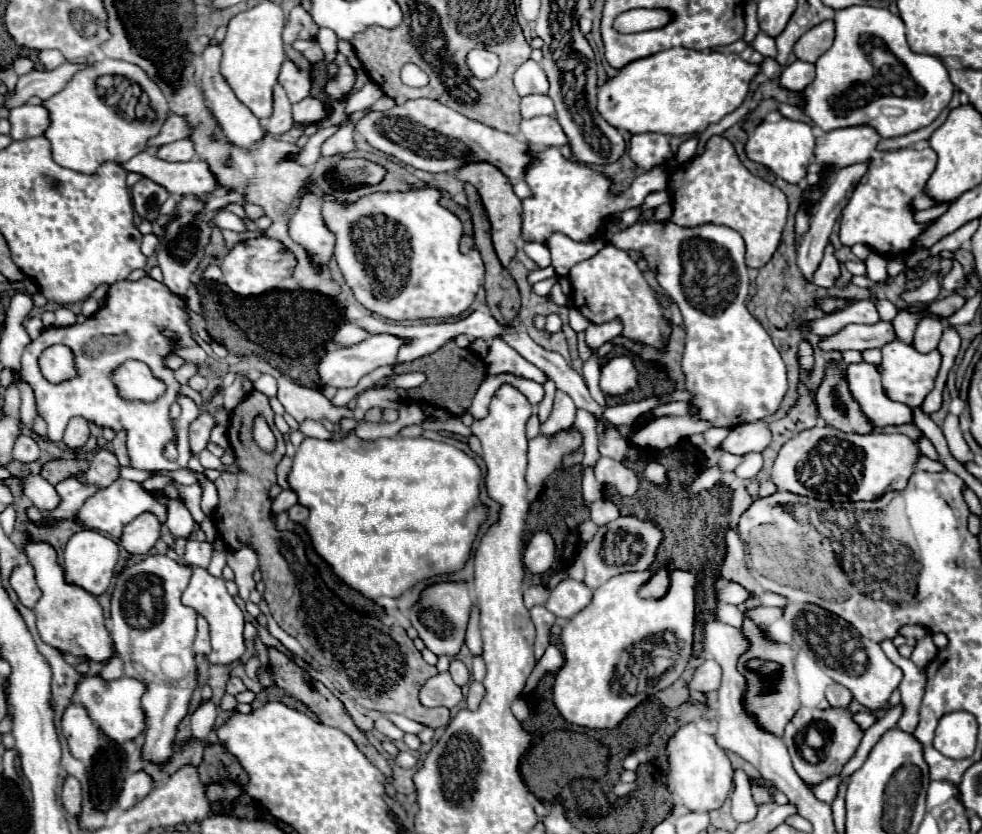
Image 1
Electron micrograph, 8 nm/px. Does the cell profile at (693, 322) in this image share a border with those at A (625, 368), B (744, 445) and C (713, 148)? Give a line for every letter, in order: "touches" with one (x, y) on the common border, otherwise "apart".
A: apart
B: touches (748, 421)
C: touches (724, 226)

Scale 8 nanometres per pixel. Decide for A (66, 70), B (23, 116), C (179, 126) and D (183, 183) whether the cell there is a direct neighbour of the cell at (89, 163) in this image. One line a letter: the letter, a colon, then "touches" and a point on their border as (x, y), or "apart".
A: touches (68, 81)
B: touches (48, 117)
C: touches (159, 132)
D: touches (134, 156)

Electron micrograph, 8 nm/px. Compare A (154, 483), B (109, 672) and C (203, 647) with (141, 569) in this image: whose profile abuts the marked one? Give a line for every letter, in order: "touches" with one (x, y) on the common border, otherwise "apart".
A: apart
B: touches (122, 662)
C: touches (195, 635)

